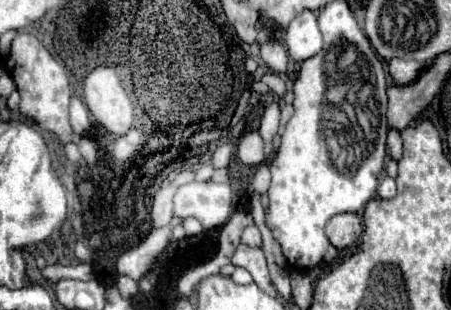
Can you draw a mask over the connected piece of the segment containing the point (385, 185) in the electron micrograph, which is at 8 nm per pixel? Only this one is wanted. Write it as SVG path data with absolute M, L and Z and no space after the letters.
M386 175L386 177L380 181L380 185L378 185L378 195L380 195L382 199L390 199L390 197L396 195L396 183L394 183L392 177Z

